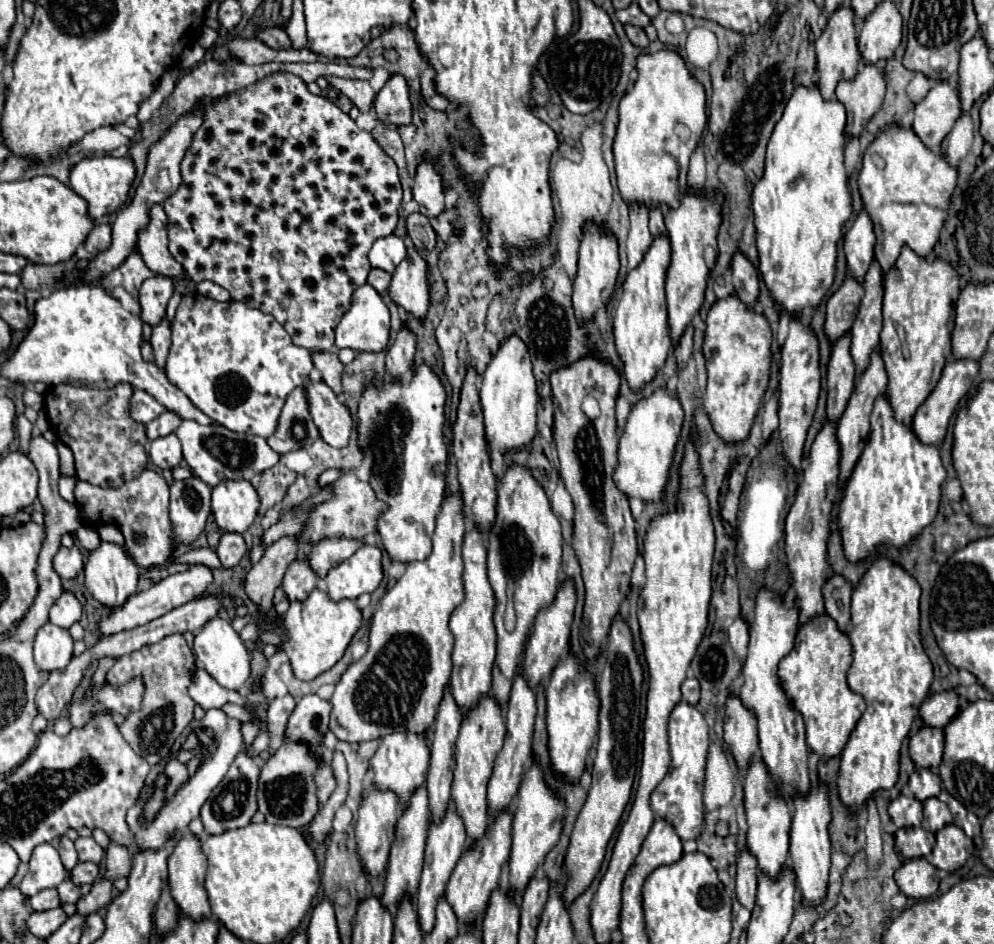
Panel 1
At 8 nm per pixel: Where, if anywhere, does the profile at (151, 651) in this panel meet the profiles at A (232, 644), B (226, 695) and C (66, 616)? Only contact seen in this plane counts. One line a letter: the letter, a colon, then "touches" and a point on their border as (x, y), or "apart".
A: touches (195, 656)
B: touches (189, 685)
C: apart

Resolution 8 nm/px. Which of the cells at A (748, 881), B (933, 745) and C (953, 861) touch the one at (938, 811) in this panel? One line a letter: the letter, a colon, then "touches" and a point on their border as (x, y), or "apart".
A: apart
B: apart
C: touches (943, 827)

